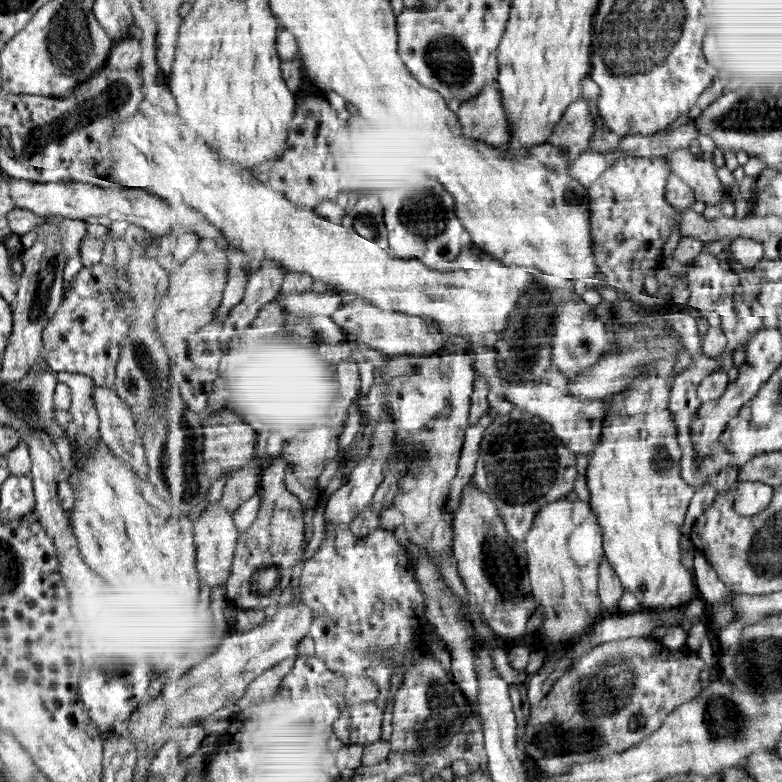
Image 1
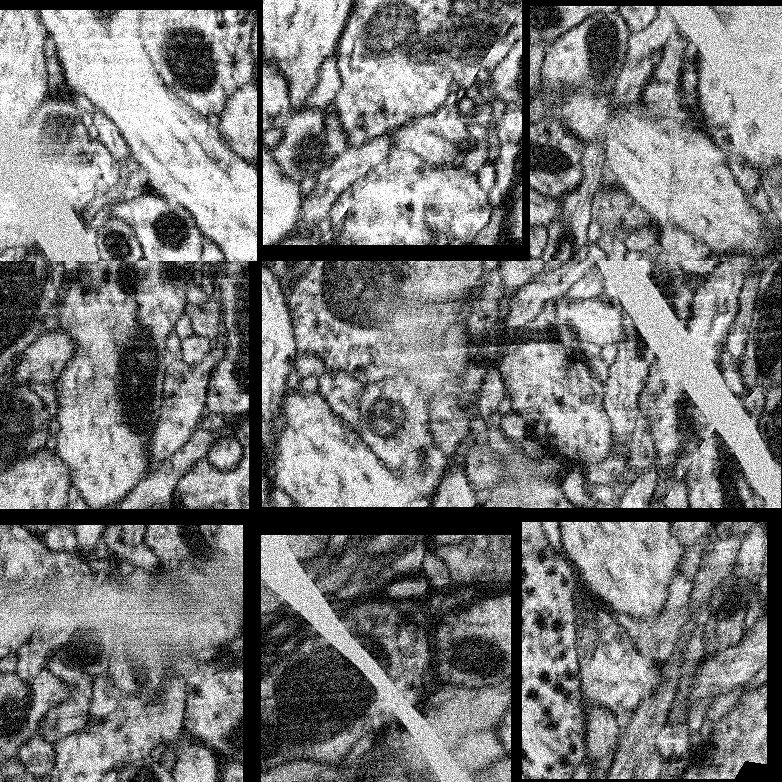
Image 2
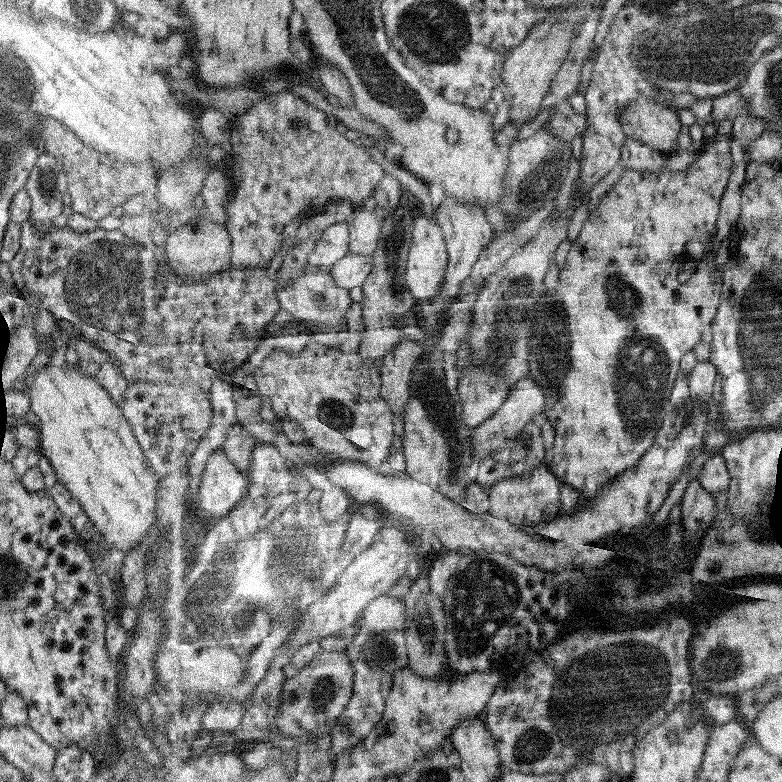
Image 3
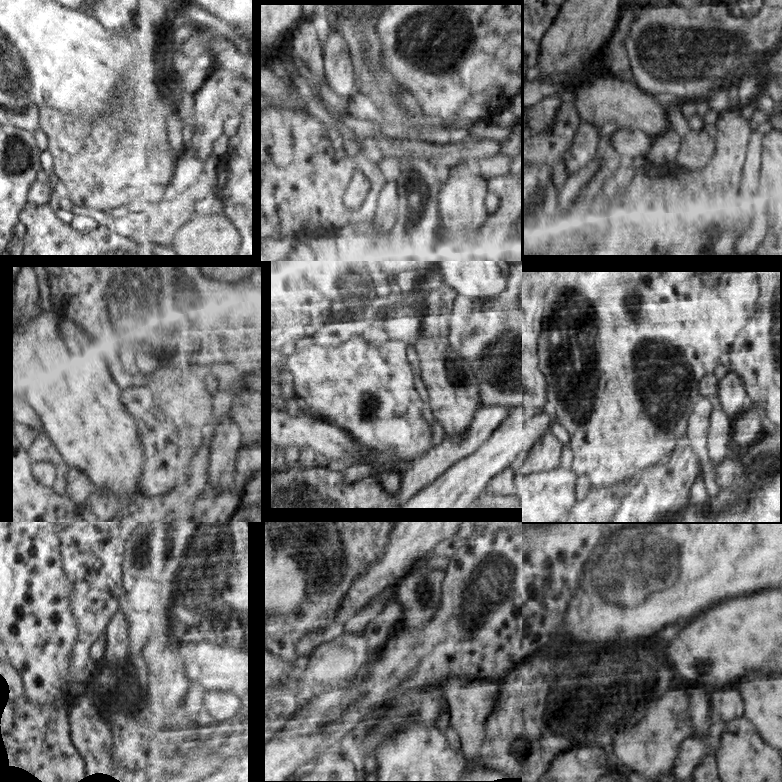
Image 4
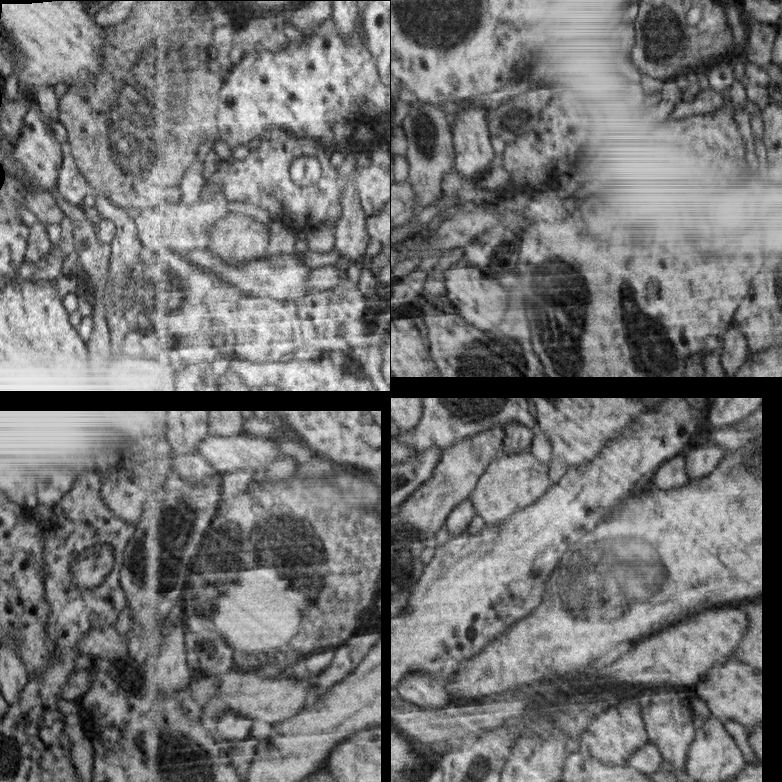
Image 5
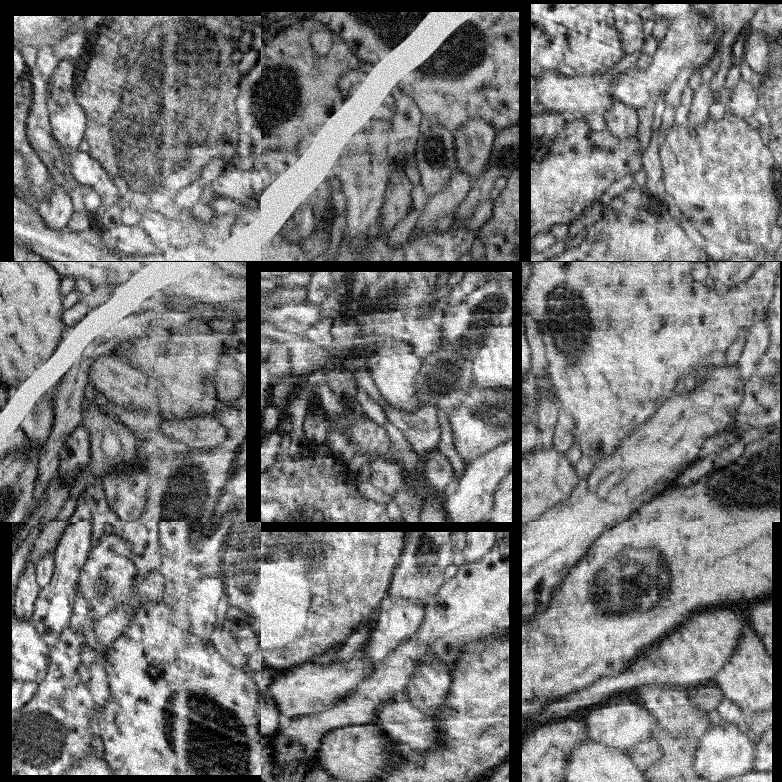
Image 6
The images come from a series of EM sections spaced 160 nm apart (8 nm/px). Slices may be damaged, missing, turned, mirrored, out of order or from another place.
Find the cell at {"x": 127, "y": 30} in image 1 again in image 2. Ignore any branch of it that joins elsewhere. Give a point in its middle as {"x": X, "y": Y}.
{"x": 638, "y": 12}

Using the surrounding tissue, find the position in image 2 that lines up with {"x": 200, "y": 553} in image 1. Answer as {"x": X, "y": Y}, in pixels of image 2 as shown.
{"x": 675, "y": 565}

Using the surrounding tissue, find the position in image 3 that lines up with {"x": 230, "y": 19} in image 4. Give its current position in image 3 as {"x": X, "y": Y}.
{"x": 234, "y": 18}

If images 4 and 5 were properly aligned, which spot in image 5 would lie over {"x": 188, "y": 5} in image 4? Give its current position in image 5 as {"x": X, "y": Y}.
{"x": 204, "y": 9}

